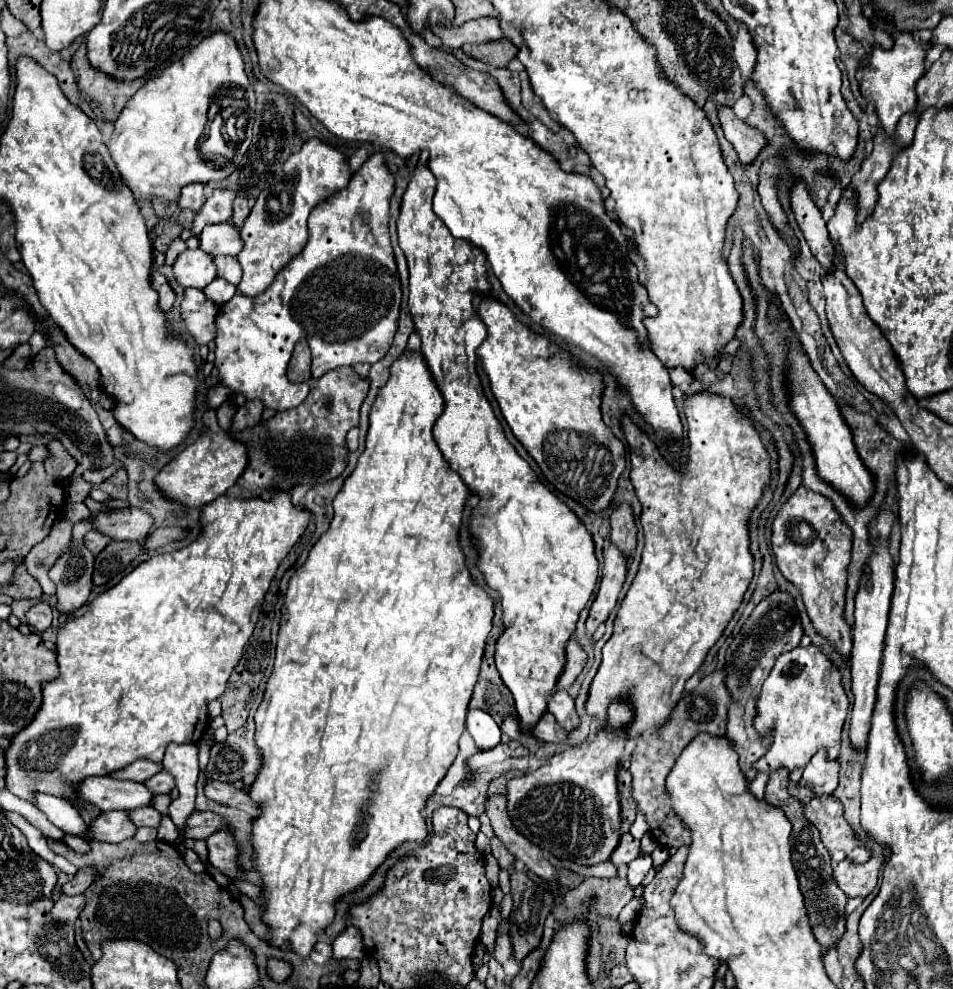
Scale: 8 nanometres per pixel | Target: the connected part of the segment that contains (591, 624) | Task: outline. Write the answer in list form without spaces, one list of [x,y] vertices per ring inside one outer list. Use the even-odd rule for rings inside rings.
[[[609,543],[603,547],[603,571],[601,571],[601,581],[599,581],[599,591],[597,597],[591,605],[589,619],[587,619],[587,631],[593,635],[597,625],[605,623],[611,609],[617,605],[619,591],[625,583],[627,575],[627,559],[619,551],[617,545]]]

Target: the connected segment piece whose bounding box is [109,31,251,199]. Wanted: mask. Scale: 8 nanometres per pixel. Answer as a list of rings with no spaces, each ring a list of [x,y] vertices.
[[[215,31],[181,59],[159,71],[153,79],[147,79],[127,101],[115,123],[109,153],[127,185],[133,191],[139,191],[135,195],[137,199],[177,199],[185,185],[221,181],[235,169],[235,163],[217,167],[217,163],[205,161],[199,151],[199,139],[208,122],[209,105],[223,85],[251,89],[233,35]]]

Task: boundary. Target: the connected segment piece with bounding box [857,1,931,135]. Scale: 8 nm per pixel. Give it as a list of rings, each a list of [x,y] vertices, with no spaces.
[[[865,1],[863,5],[863,13],[873,21],[879,19],[885,27],[885,31],[891,35],[893,39],[893,47],[891,49],[881,49],[879,45],[873,47],[871,55],[867,57],[867,61],[861,61],[861,67],[857,69],[857,81],[859,81],[859,89],[861,95],[867,99],[867,103],[873,103],[875,113],[881,121],[881,129],[887,135],[895,133],[895,127],[899,123],[899,119],[905,113],[913,113],[917,109],[917,93],[915,93],[915,83],[919,81],[919,77],[925,73],[925,57],[927,51],[931,47],[931,41],[921,41],[917,43],[913,39],[911,33],[907,31],[899,31],[893,21],[891,21],[891,13],[877,9],[871,1]]]

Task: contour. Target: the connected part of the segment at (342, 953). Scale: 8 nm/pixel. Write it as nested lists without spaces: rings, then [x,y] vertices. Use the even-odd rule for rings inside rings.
[[[347,927],[337,939],[331,941],[331,949],[333,949],[333,957],[337,959],[363,959],[365,957],[365,947],[363,947],[363,937],[359,933],[359,929],[355,927]]]

